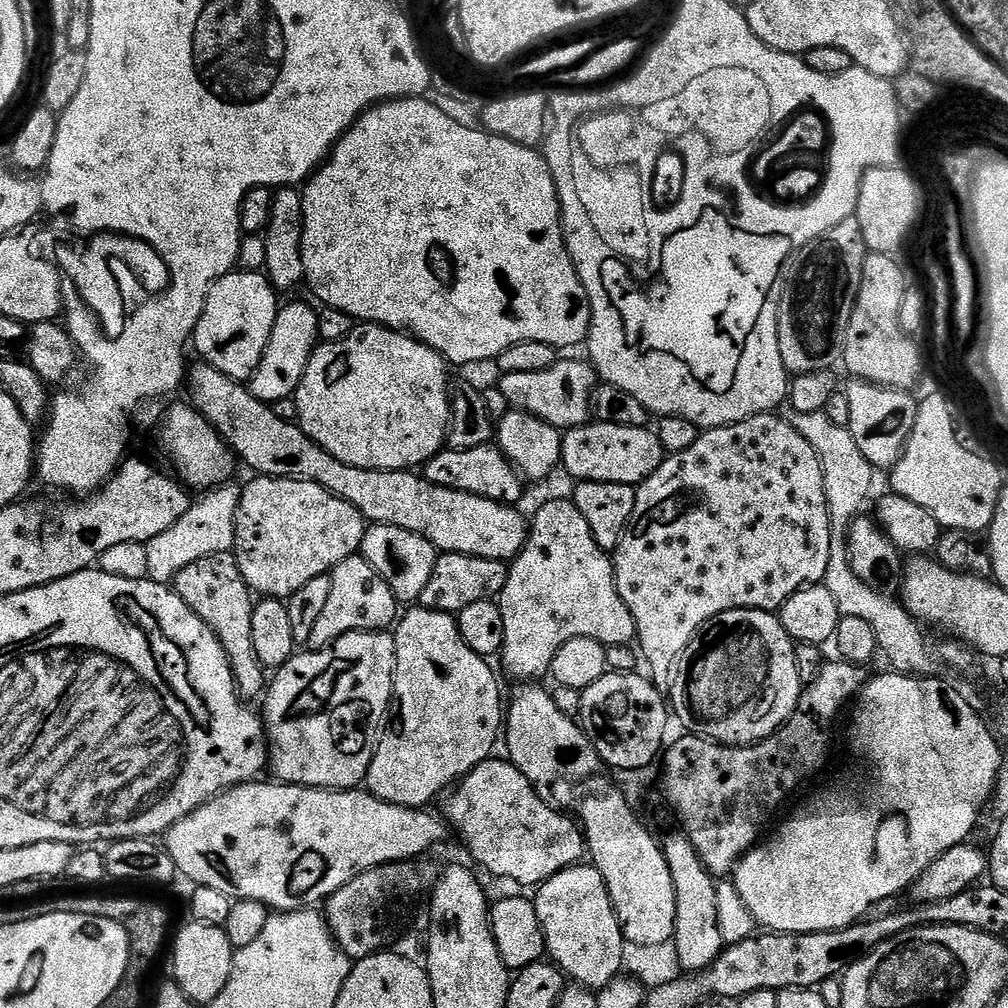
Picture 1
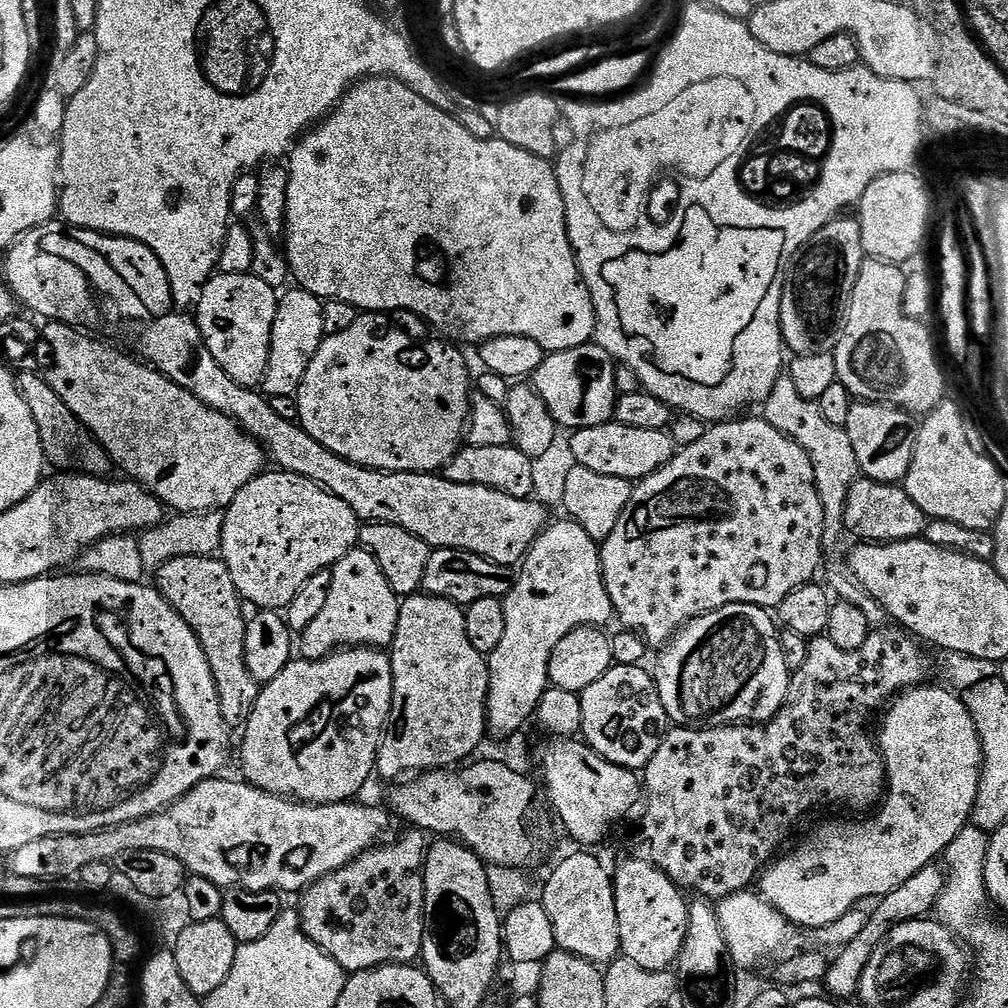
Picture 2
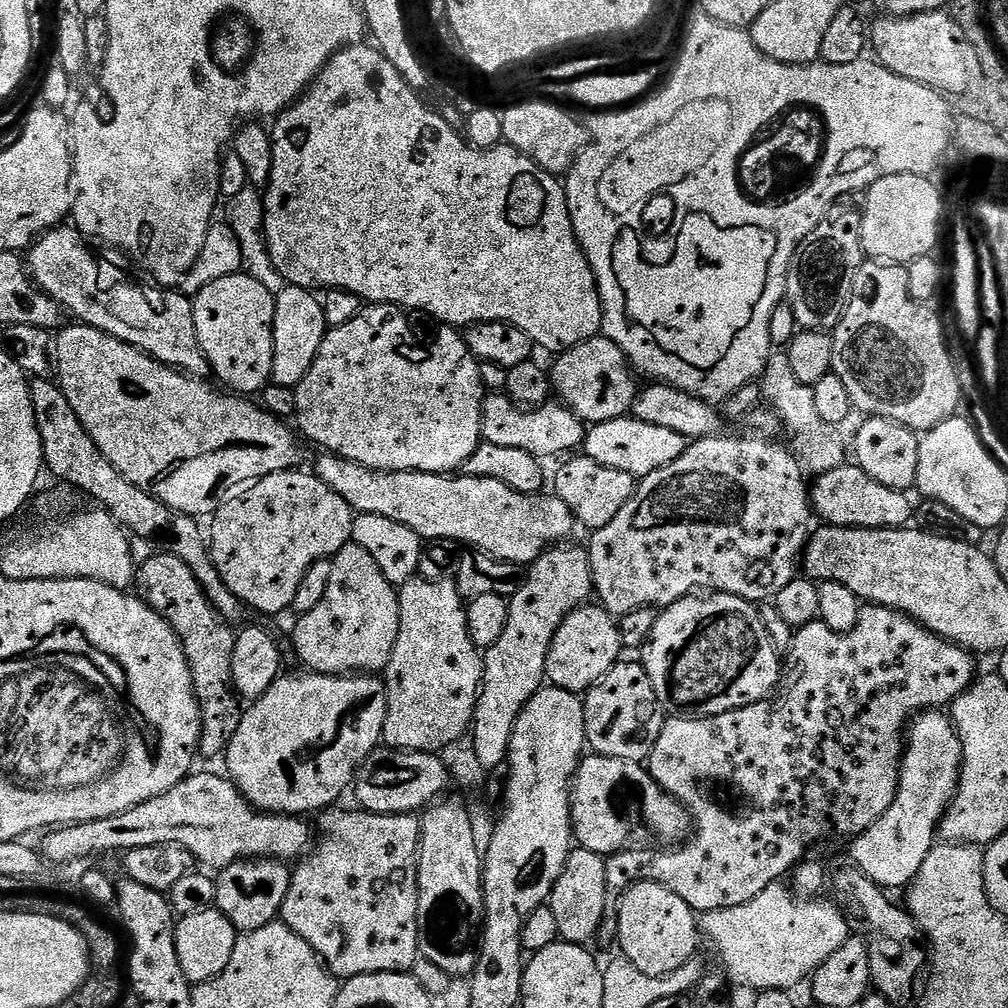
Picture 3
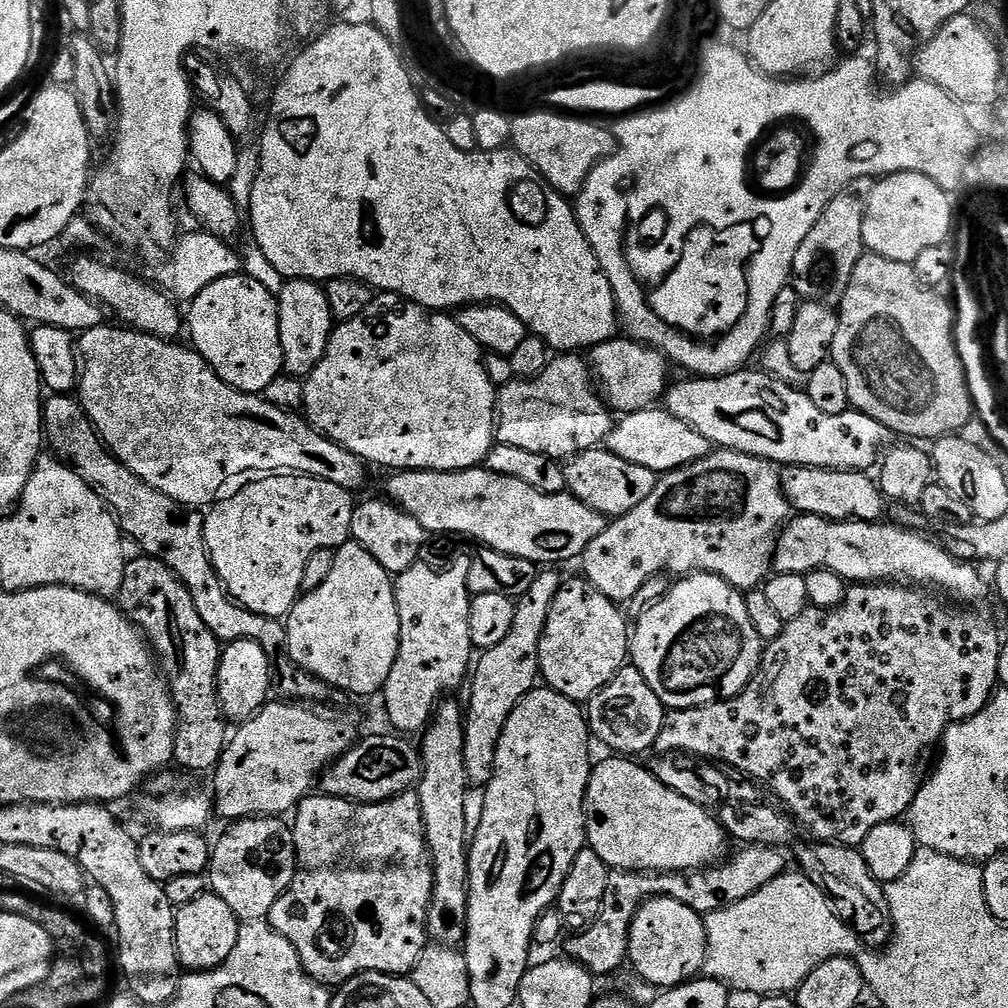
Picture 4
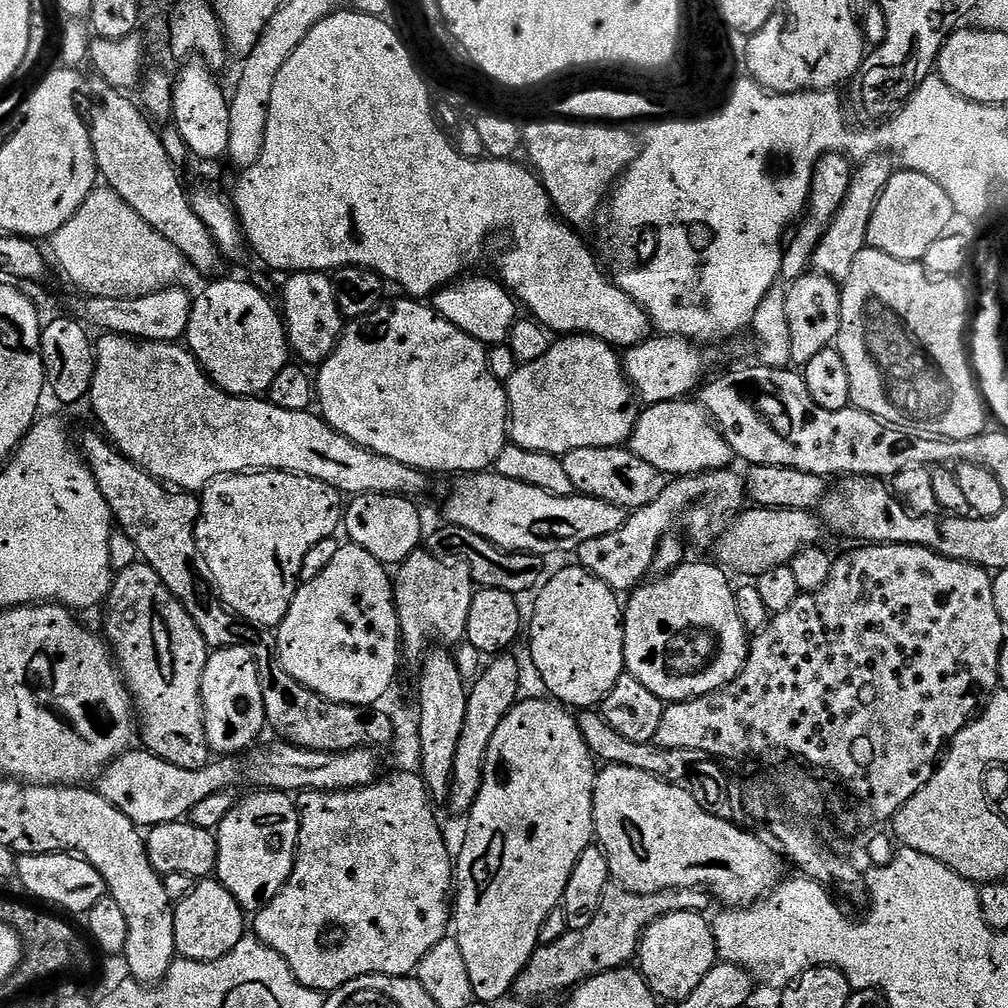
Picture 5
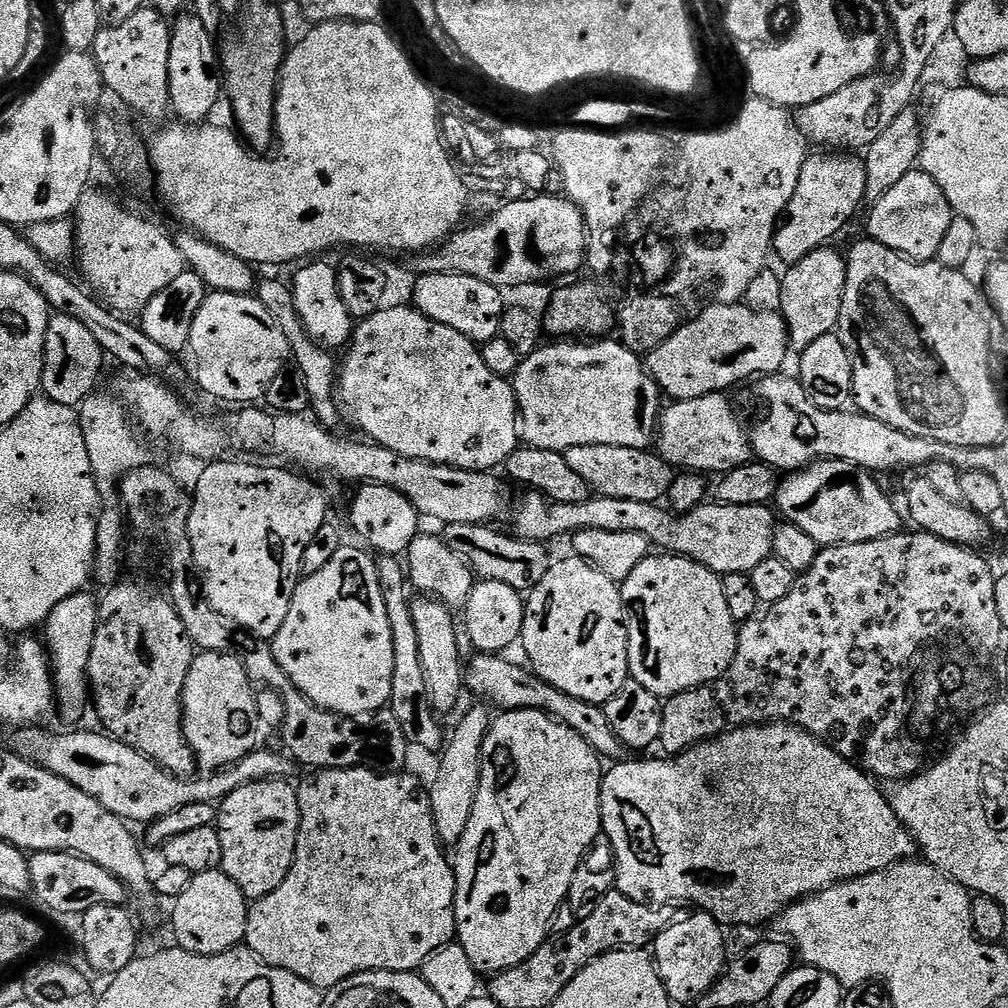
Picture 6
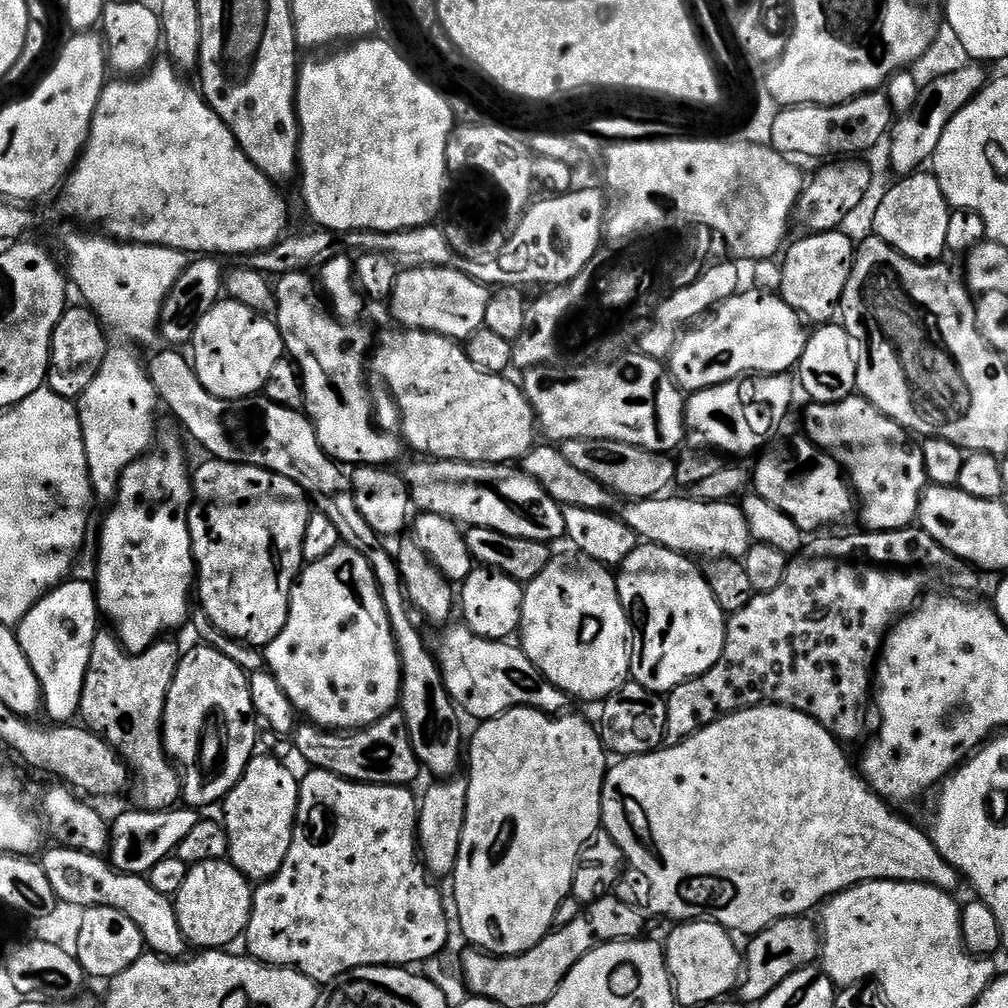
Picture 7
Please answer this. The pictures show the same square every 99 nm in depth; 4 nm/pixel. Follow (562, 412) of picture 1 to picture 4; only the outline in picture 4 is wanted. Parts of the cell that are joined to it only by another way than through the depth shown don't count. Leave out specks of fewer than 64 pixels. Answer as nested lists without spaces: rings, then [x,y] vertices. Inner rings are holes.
[[[613,338],[602,342],[598,346],[594,346],[590,350],[590,368],[594,373],[595,379],[598,381],[598,391],[605,404],[616,414],[627,414],[630,412],[641,412],[644,408],[653,407],[663,397],[666,389],[669,387],[668,368],[669,361],[648,345],[639,343],[631,338]]]

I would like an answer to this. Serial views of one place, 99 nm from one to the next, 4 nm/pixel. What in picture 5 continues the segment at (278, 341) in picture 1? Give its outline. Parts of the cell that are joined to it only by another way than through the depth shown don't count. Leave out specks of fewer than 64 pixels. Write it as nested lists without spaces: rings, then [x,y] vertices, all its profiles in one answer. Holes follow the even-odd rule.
[[[293,272],[285,280],[288,281],[284,284],[282,319],[286,325],[289,349],[301,365],[319,366],[335,350],[346,323],[338,310],[338,302],[334,302],[332,277],[323,272]]]

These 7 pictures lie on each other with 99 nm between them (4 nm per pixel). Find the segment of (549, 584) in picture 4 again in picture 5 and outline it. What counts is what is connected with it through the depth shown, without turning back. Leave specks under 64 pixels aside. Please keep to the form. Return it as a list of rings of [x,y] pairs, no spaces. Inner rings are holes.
[[[500,654],[487,661],[488,669],[477,678],[471,681],[468,689],[468,701],[466,702],[466,722],[462,725],[462,736],[458,738],[458,750],[454,753],[454,768],[452,770],[452,789],[446,801],[456,812],[467,814],[472,811],[474,802],[482,790],[484,781],[484,763],[486,762],[486,750],[490,750],[490,738],[494,738],[494,730],[502,726],[502,718],[518,703],[520,692],[520,664],[512,657],[512,654]]]

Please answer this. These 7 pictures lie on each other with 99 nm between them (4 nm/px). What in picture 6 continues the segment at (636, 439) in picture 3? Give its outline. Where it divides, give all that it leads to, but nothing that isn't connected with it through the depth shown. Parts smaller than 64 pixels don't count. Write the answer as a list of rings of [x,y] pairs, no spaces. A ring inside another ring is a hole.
[[[722,392],[693,400],[678,400],[663,409],[658,421],[655,451],[673,469],[707,474],[723,474],[749,463],[750,440],[740,420],[732,416],[732,404]]]

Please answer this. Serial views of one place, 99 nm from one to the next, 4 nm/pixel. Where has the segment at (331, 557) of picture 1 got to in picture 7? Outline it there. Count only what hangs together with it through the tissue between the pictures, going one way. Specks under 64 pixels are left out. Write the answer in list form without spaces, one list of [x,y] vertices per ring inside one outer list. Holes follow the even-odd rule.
[[[215,458],[205,461],[192,476],[194,503],[188,511],[192,556],[198,573],[199,607],[219,632],[231,640],[263,650],[278,638],[278,634],[282,634],[286,626],[292,585],[305,563],[302,542],[306,522],[310,522],[314,508],[307,494],[290,482],[290,478],[282,478],[270,470],[249,464],[231,464]]]

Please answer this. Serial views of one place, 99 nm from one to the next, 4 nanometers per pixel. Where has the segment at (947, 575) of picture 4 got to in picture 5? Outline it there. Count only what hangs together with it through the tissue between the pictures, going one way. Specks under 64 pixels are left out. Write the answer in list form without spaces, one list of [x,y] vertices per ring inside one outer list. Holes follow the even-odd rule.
[[[752,506],[741,511],[727,530],[715,538],[714,549],[716,548],[717,556],[715,559],[725,569],[733,568],[734,571],[741,572],[744,578],[755,578],[766,570],[774,570],[783,564],[791,565],[792,559],[803,548],[819,545],[820,528],[822,529],[821,521],[811,511],[803,508]]]

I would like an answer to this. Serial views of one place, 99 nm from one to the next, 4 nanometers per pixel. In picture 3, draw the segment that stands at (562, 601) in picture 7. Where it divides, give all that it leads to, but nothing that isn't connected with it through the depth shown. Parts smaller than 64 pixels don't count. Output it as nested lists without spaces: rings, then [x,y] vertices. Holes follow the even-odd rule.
[[[599,606],[576,608],[569,612],[562,626],[558,626],[558,634],[554,634],[546,662],[547,683],[553,688],[577,694],[587,693],[614,667],[621,656],[620,626],[614,617]]]

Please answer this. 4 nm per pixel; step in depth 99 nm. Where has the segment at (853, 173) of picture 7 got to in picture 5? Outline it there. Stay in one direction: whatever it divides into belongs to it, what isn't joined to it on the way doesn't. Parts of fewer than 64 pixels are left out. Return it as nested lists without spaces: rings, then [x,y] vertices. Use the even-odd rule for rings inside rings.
[[[828,153],[820,157],[815,166],[811,180],[811,194],[808,195],[806,215],[793,231],[793,238],[783,249],[780,277],[785,283],[791,283],[803,276],[809,269],[813,252],[816,249],[824,229],[828,227],[834,214],[845,200],[846,191],[852,181],[853,167],[851,161],[843,153]]]

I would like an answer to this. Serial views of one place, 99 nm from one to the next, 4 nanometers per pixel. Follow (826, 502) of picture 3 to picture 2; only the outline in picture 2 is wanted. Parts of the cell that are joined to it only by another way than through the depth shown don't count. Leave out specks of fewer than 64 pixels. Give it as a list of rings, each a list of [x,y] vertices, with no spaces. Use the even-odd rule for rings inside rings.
[[[858,478],[846,498],[846,514],[844,527],[852,532],[860,542],[870,544],[889,544],[899,540],[915,540],[923,537],[924,527],[929,517],[922,510],[918,510],[914,498],[906,494],[902,486],[883,484],[877,480]]]

